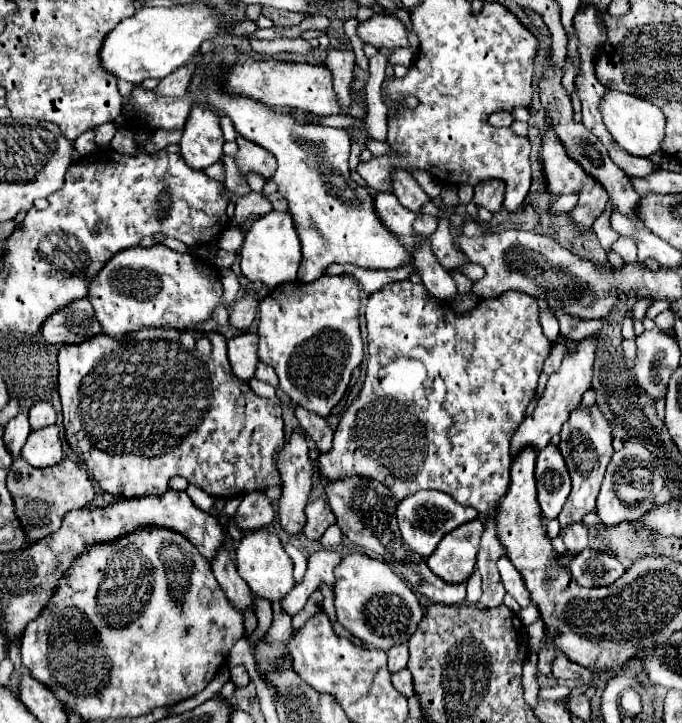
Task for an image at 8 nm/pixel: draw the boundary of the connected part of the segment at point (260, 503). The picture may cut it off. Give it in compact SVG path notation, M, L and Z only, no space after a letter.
M250 492L244 496L234 518L242 530L258 530L274 522L276 510L264 492Z

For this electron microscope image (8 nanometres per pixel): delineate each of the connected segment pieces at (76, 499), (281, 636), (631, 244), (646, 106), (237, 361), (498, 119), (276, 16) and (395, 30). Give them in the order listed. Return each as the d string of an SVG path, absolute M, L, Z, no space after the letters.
M18 458L10 466L6 484L10 494L14 496L20 524L24 524L24 530L28 532L28 538L32 542L42 540L52 532L56 532L62 524L62 518L70 510L88 508L94 500L94 486L88 478L88 472L70 458L64 458L60 460L60 464L54 464L48 468L34 468L24 458Z
M280 602L272 604L272 612L274 612L274 618L272 618L272 626L268 630L268 636L272 636L272 640L290 640L294 634L292 626L290 626L292 616L282 612Z
M620 236L620 240L616 240L614 242L614 246L612 246L612 250L614 252L618 252L626 262L636 262L636 240L632 238L632 236Z
M608 90L602 104L600 104L600 112L602 112L602 118L604 118L608 132L628 154L648 158L650 154L660 150L660 142L664 138L666 118L664 118L662 110L658 106L654 106L652 102L624 94L624 92Z
M246 332L228 340L228 358L232 364L232 372L248 382L254 378L256 364L258 364L258 334Z
M494 112L494 114L488 118L488 122L490 122L492 126L510 126L510 124L514 122L514 118L512 118L510 112Z
M262 8L262 14L268 16L276 26L296 26L300 24L308 14L296 14L296 12L288 12L288 10L274 10L274 8Z
M376 14L358 24L356 34L362 42L372 44L374 48L400 48L408 46L406 28L396 16Z

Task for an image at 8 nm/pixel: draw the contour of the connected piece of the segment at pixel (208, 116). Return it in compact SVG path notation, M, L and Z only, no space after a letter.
M198 104L192 108L186 124L184 136L180 140L180 154L184 162L194 170L204 170L218 162L224 144L220 118L208 104Z

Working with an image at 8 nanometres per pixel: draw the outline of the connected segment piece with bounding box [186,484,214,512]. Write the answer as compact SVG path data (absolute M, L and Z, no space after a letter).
M190 484L188 490L186 490L186 494L190 496L190 500L194 502L196 508L200 508L200 510L204 510L204 512L210 512L210 510L214 508L214 498L210 498L202 488Z

